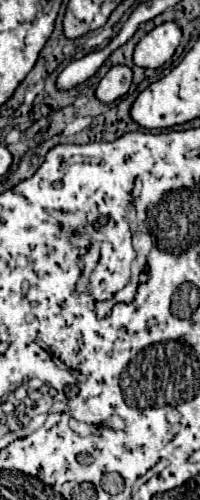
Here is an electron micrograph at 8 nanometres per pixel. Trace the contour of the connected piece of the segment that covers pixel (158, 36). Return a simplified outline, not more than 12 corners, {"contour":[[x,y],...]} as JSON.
{"contour":[[162,23],[134,49],[142,69],[162,67],[176,51],[182,31]]}

